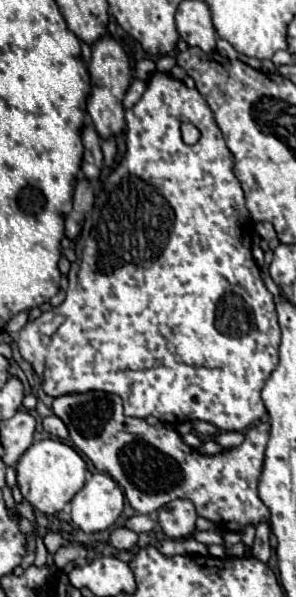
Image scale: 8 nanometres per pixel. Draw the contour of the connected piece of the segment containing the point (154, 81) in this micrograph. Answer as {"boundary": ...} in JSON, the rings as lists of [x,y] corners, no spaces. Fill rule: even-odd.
{"boundary":[[[154,72],[146,84],[144,96],[134,104],[134,108],[126,110],[126,152],[120,164],[110,172],[102,190],[106,194],[104,200],[96,200],[94,214],[86,218],[84,230],[80,234],[82,240],[82,260],[71,264],[67,278],[69,281],[64,302],[43,312],[40,318],[30,320],[18,332],[18,348],[24,360],[28,360],[42,380],[42,388],[48,396],[58,398],[66,394],[82,394],[82,392],[110,392],[118,394],[124,402],[126,416],[148,418],[154,416],[166,424],[182,424],[192,420],[204,420],[214,424],[220,430],[246,430],[252,422],[262,420],[266,408],[260,398],[260,390],[264,388],[270,372],[278,366],[278,344],[280,344],[280,328],[276,320],[272,294],[266,290],[260,280],[260,270],[252,256],[252,218],[246,210],[246,200],[238,178],[232,172],[232,154],[224,142],[222,132],[218,130],[212,110],[206,100],[200,96],[196,88],[188,88],[184,82],[174,80],[168,74]],[[192,122],[200,130],[200,140],[194,146],[182,142],[180,124]]]}

